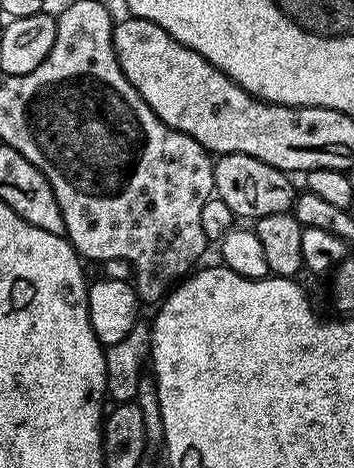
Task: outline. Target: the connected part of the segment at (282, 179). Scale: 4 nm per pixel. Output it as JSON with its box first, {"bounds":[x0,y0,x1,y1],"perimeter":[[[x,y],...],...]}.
{"bounds":[214,153,294,221],"perimeter":[[[242,153],[221,155],[215,160],[214,173],[215,198],[226,201],[230,205],[233,216],[249,221],[262,217],[270,217],[270,213],[289,213],[294,207],[294,190],[287,174],[279,171],[274,165],[266,165],[266,161],[258,161],[258,157],[246,157]]]}

